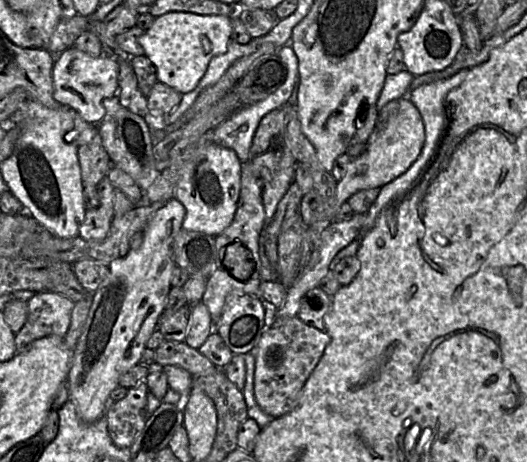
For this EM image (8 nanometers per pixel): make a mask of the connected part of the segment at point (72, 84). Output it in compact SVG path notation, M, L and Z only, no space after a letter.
M70 47L54 58L52 67L54 99L76 111L83 120L99 124L105 115L103 101L118 92L118 63L108 56L92 57Z

